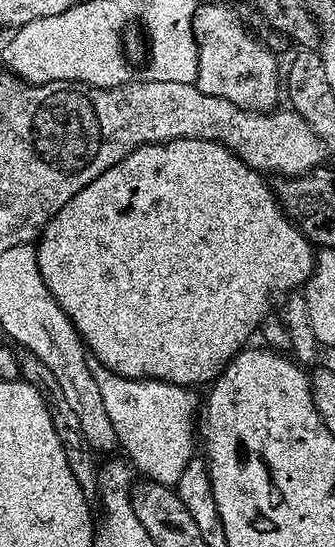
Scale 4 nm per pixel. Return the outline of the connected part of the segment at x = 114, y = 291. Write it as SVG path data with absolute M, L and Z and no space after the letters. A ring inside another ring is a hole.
M166 140L162 144L144 144L136 148L125 160L118 161L98 178L94 178L90 186L74 194L74 198L70 198L70 202L66 202L66 206L62 206L54 218L50 218L35 245L38 270L44 285L50 294L54 294L58 306L62 306L76 327L85 349L98 363L128 379L164 380L168 384L183 386L207 385L251 341L248 339L255 334L256 327L263 322L268 312L272 291L288 294L308 283L314 271L313 245L309 244L300 229L280 209L273 189L264 180L267 179L261 173L246 166L246 162L239 160L221 144L209 140ZM127 332L132 332L132 348L123 348L116 341L116 336L124 336Z

